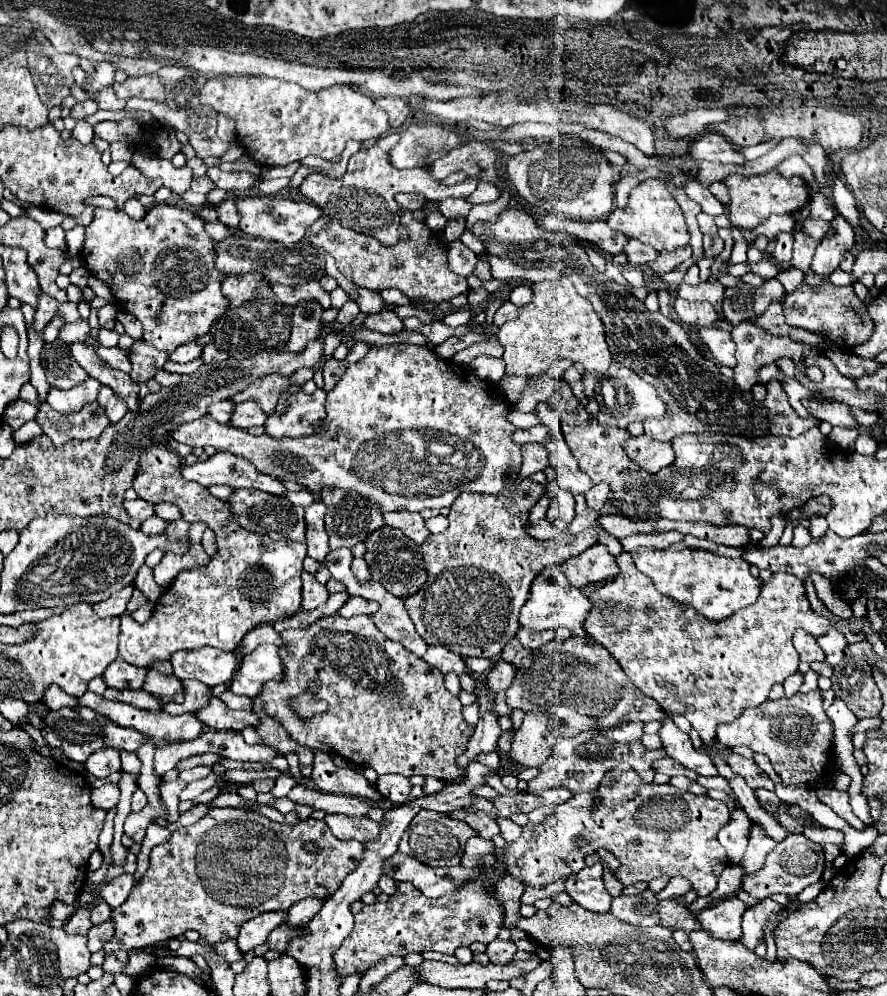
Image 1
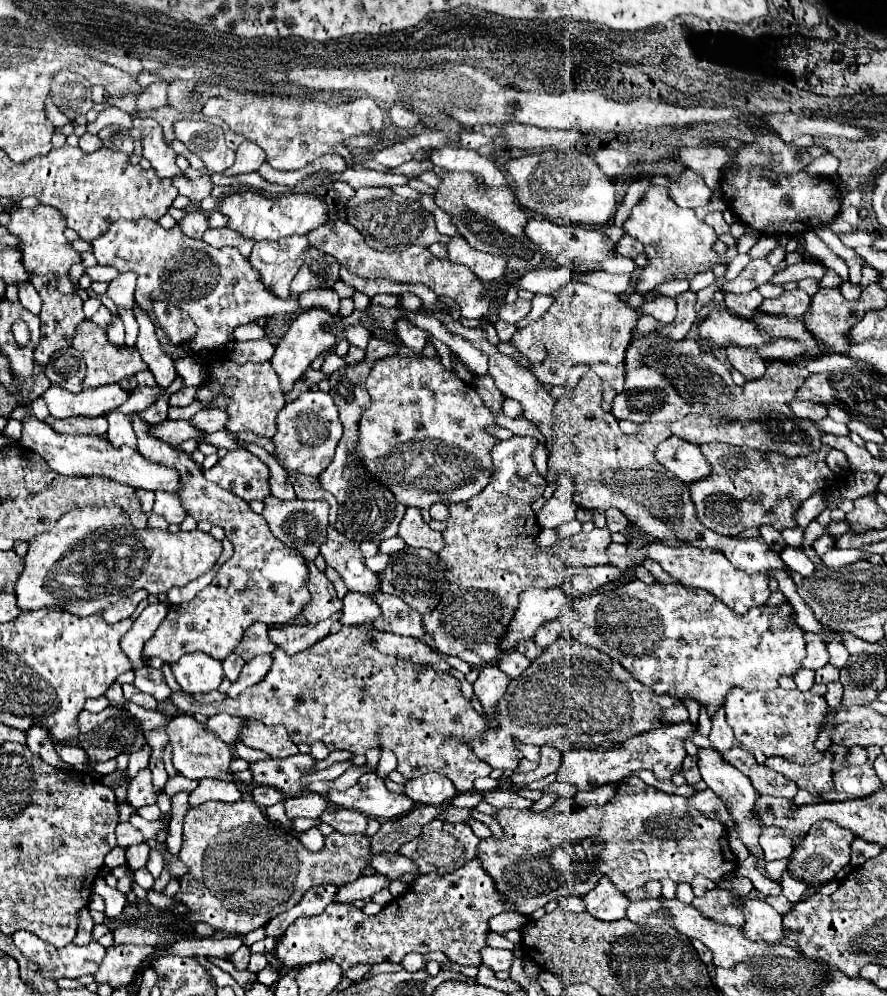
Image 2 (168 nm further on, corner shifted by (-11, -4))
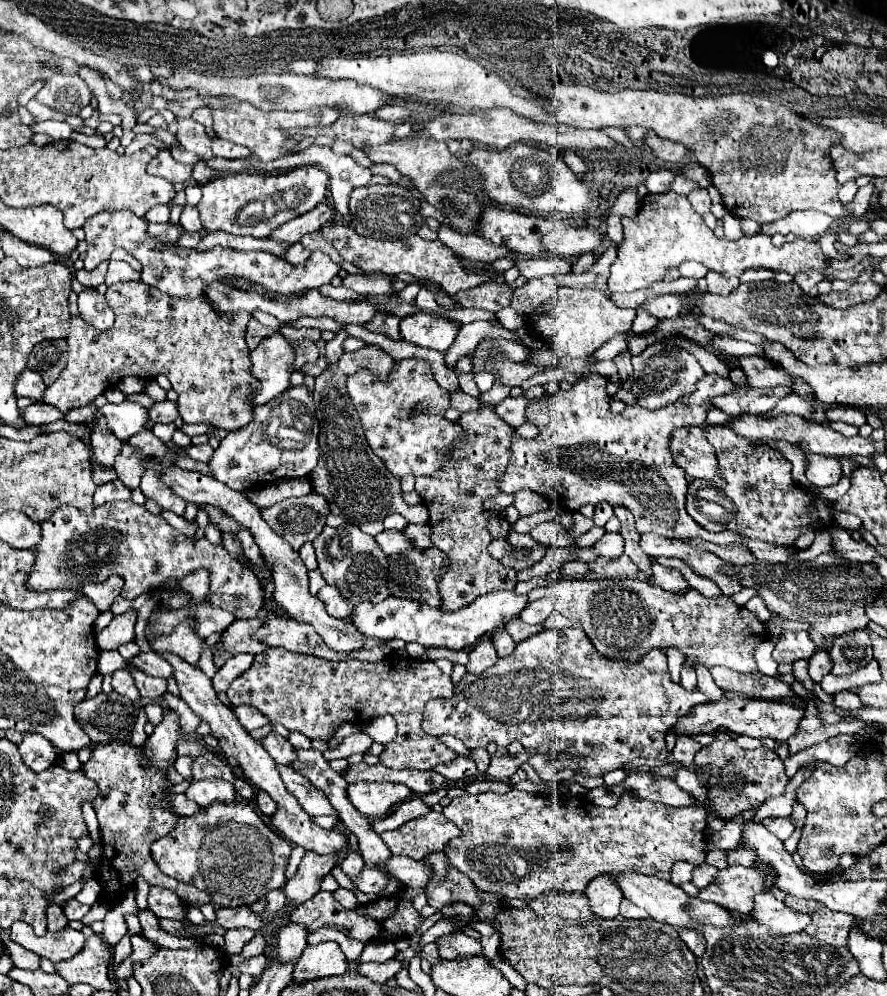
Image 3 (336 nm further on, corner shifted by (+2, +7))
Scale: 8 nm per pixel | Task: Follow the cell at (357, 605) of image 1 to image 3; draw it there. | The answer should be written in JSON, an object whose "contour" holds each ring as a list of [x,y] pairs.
{"contour":[[[327,585],[323,587],[319,593],[319,599],[325,601],[325,611],[331,615],[331,617],[337,617],[337,619],[347,619],[353,611],[355,611],[355,605],[345,599],[339,591],[339,587],[335,585]]]}

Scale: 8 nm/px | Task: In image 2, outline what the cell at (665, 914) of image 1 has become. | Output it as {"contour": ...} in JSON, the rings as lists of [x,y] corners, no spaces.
{"contour":[[[714,888],[702,898],[694,898],[694,906],[710,920],[732,924],[732,926],[744,926],[744,914],[740,914],[740,902],[744,898],[732,896],[732,892],[724,888]]]}

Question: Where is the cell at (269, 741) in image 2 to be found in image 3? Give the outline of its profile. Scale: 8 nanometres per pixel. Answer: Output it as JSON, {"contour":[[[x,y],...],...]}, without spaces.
{"contour":[[[271,731],[267,737],[263,737],[261,743],[263,743],[265,751],[267,751],[267,753],[275,759],[275,763],[279,763],[279,765],[289,765],[289,763],[295,759],[295,749],[293,749],[293,745],[291,745],[285,737],[281,737],[279,733],[275,733],[275,731]]]}

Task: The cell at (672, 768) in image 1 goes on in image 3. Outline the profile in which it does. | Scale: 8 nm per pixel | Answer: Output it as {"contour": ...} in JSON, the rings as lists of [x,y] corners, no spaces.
{"contour":[[[681,735],[681,737],[677,737],[677,745],[675,745],[675,749],[673,749],[673,759],[675,761],[679,761],[681,765],[685,765],[687,769],[691,769],[693,767],[693,757],[695,757],[695,753],[699,751],[699,743],[695,743],[691,737],[687,737],[687,735]]]}

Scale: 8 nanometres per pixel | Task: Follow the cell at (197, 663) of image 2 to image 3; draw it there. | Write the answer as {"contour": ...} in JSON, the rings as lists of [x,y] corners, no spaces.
{"contour":[[[149,651],[149,653],[139,653],[139,657],[135,657],[133,661],[127,663],[129,667],[139,667],[141,671],[147,671],[149,675],[155,675],[155,677],[163,677],[163,679],[169,679],[173,677],[173,667],[167,659],[163,659],[159,653],[155,651]]]}

